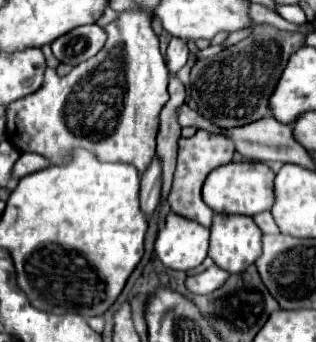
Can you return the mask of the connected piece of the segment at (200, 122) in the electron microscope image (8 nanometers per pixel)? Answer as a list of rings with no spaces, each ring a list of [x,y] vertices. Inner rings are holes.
[[[184,104],[180,110],[178,110],[178,122],[180,126],[196,126],[196,128],[204,128],[212,134],[222,134],[222,128],[220,126],[212,126],[212,122],[208,122],[204,116],[200,116],[196,110],[188,108],[188,104]]]

